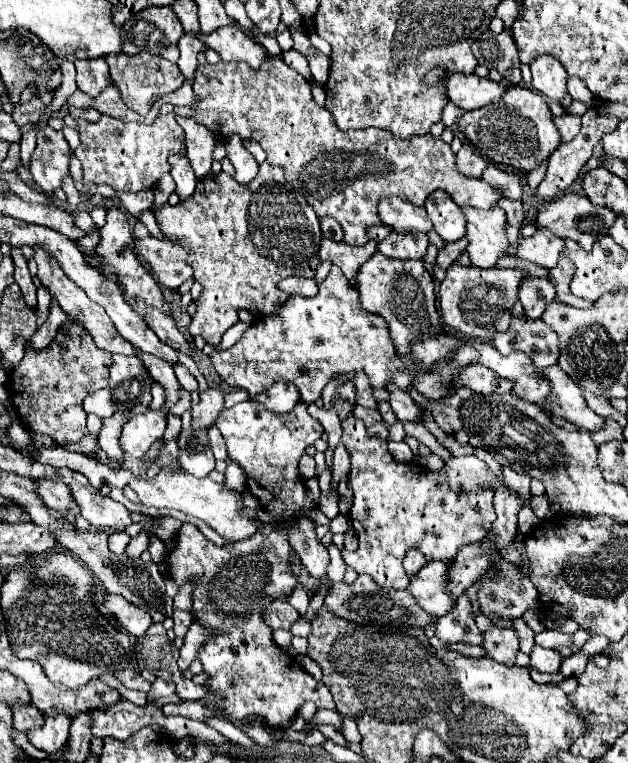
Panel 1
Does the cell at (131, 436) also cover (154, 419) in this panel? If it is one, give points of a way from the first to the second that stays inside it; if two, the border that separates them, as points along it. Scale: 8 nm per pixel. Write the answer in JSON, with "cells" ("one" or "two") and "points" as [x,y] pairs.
{"cells":"one","points":[[143,429]]}

